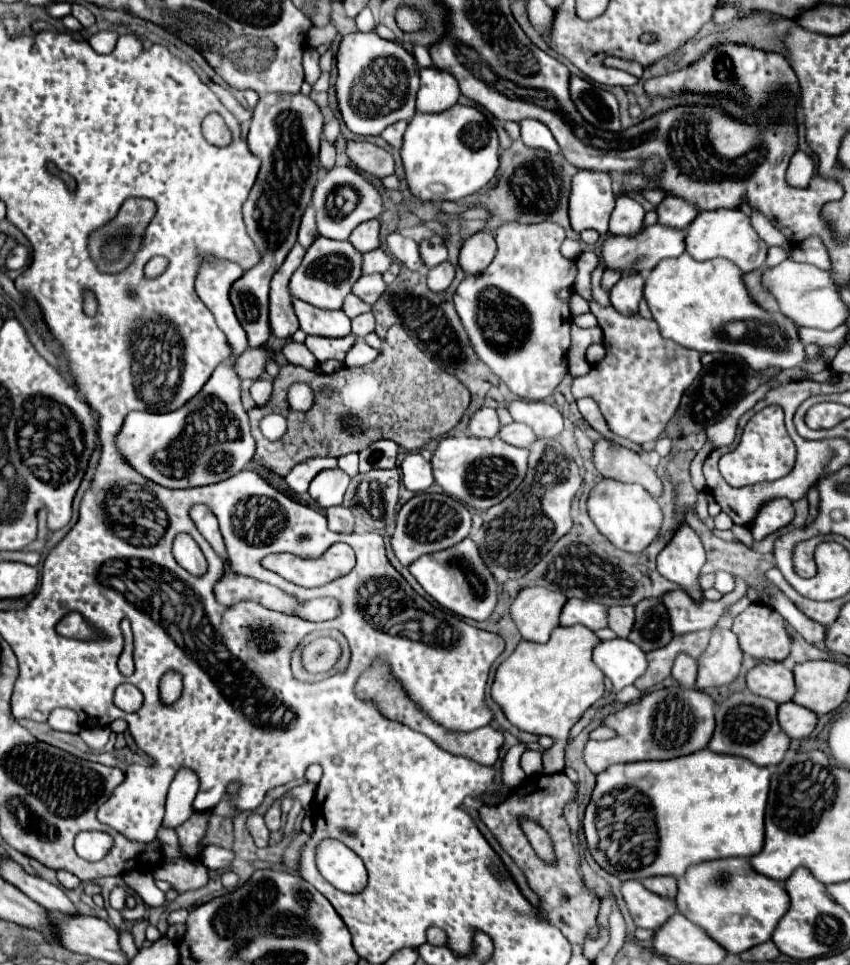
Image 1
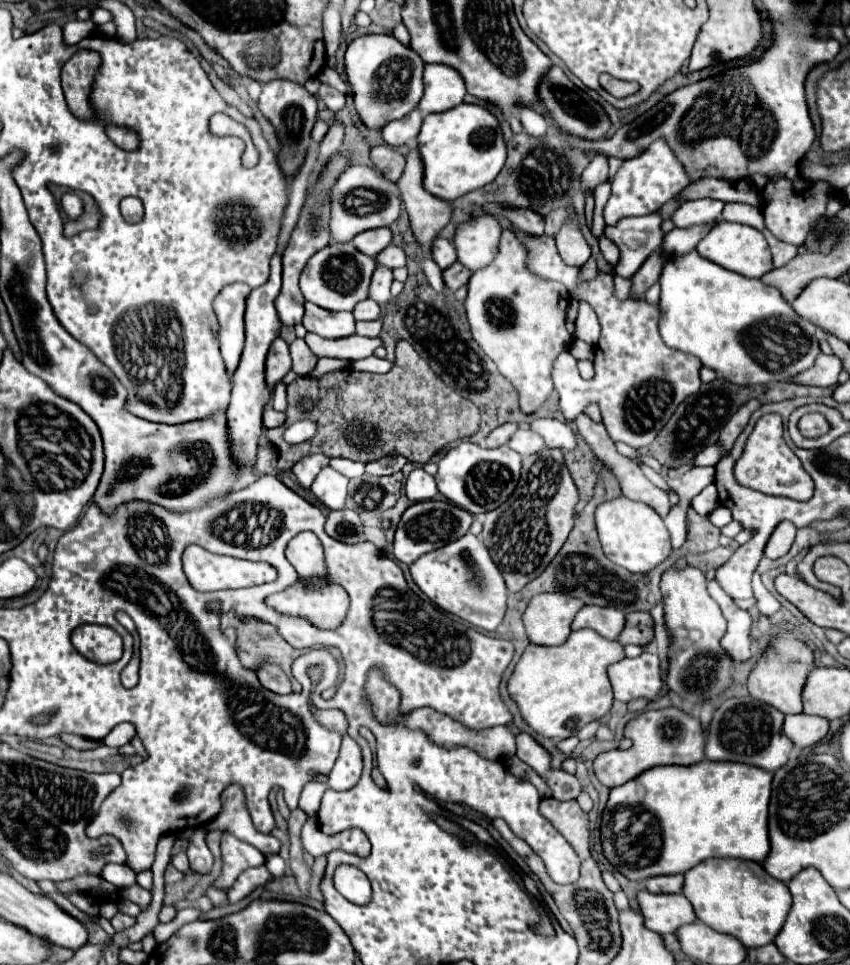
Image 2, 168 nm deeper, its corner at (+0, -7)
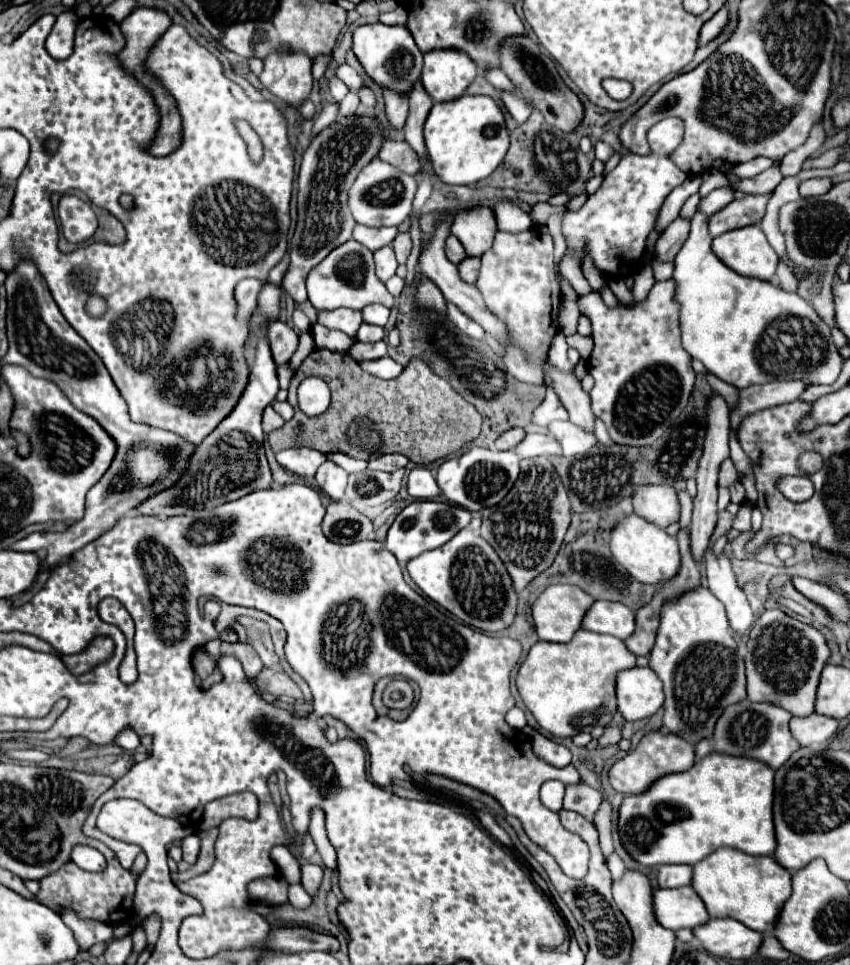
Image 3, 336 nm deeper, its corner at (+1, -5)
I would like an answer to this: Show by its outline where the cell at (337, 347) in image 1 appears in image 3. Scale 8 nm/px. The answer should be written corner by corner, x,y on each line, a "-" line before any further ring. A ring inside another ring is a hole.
320,324
312,326
312,336
314,336
316,348
326,348
330,352
348,352
350,346
356,342
348,334
338,332
338,330
328,330

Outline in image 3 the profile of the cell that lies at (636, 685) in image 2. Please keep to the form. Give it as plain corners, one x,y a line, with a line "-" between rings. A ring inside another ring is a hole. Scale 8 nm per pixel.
634,666
618,672
616,694
624,720
648,718
664,704
662,682
650,666

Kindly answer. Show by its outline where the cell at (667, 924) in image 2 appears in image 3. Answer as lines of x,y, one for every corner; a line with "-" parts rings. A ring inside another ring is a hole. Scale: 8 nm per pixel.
692,886
654,890
654,916
668,930
696,928
708,922
708,912

